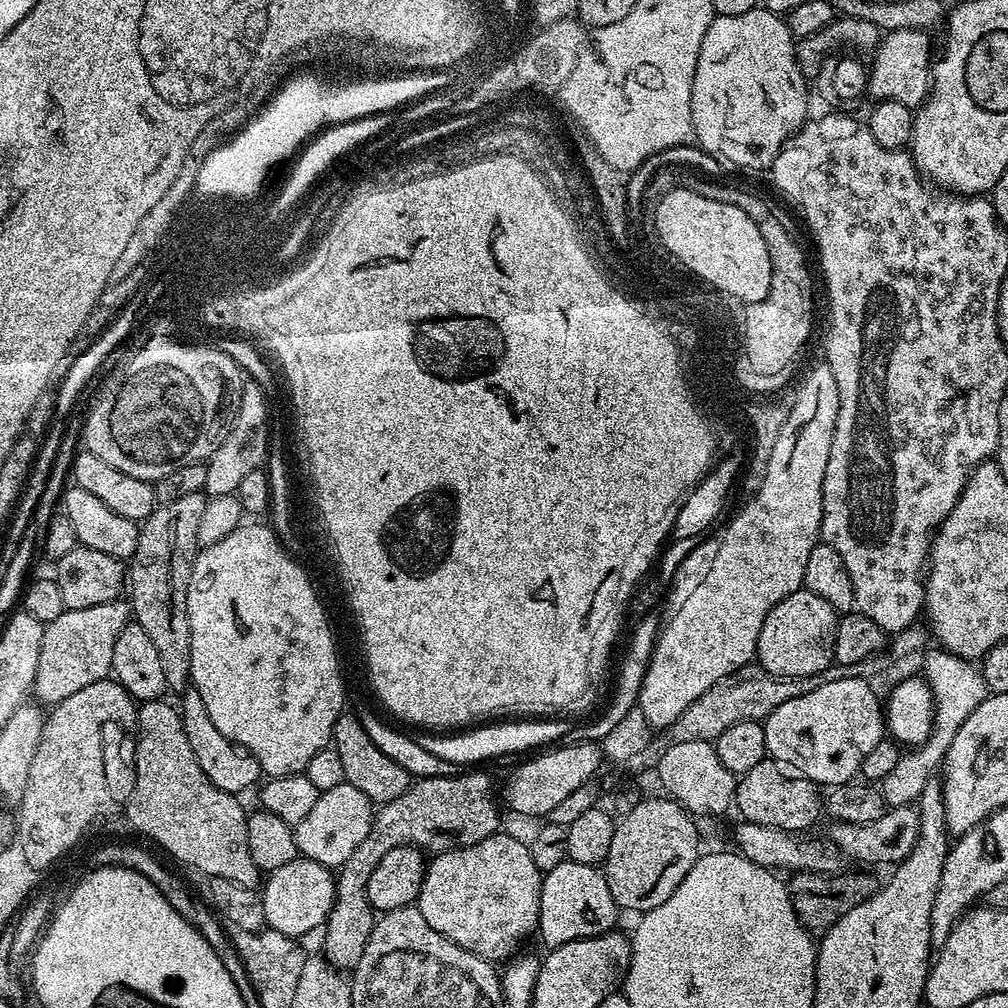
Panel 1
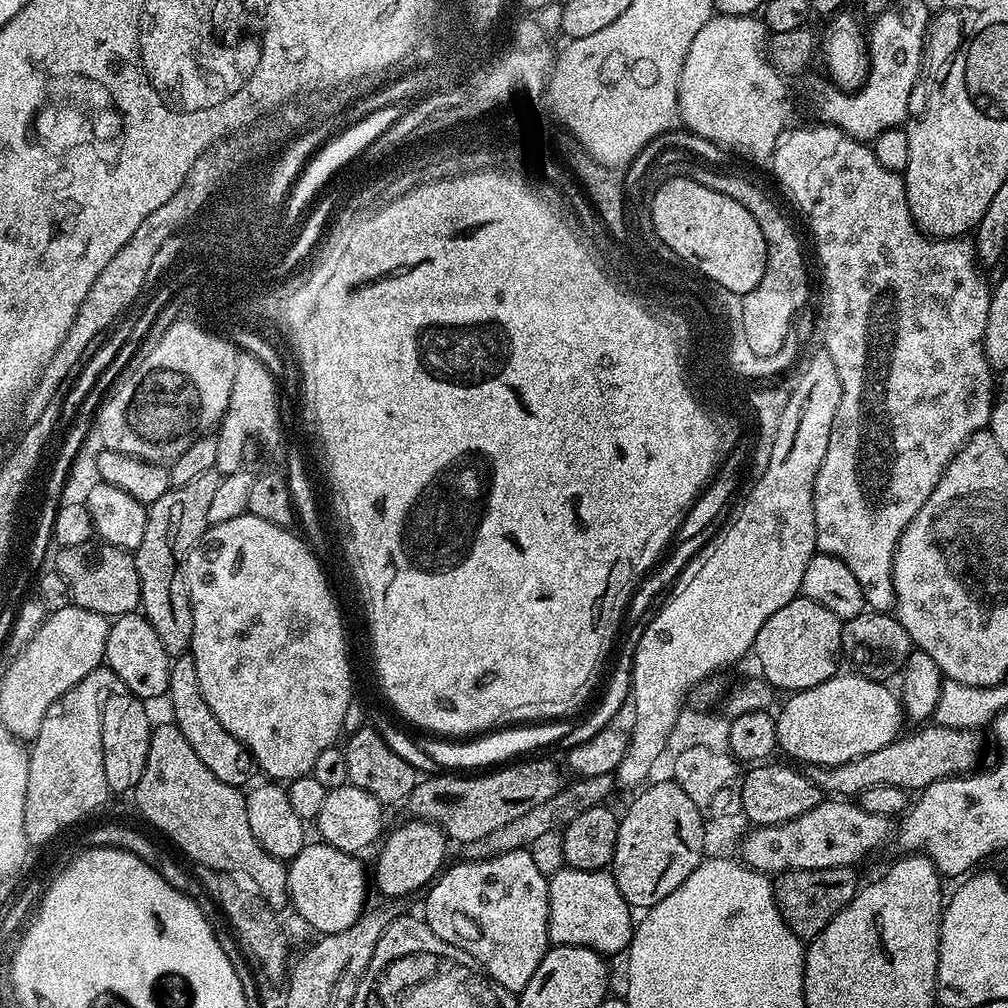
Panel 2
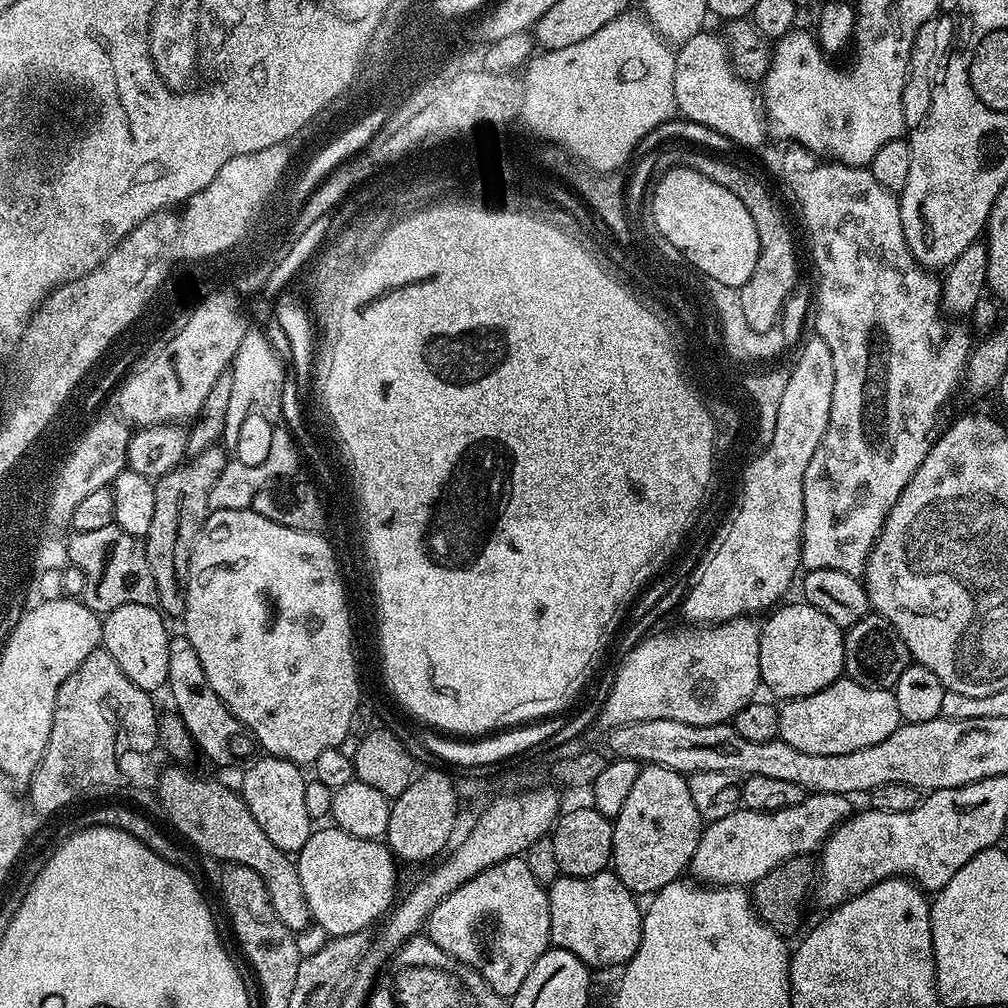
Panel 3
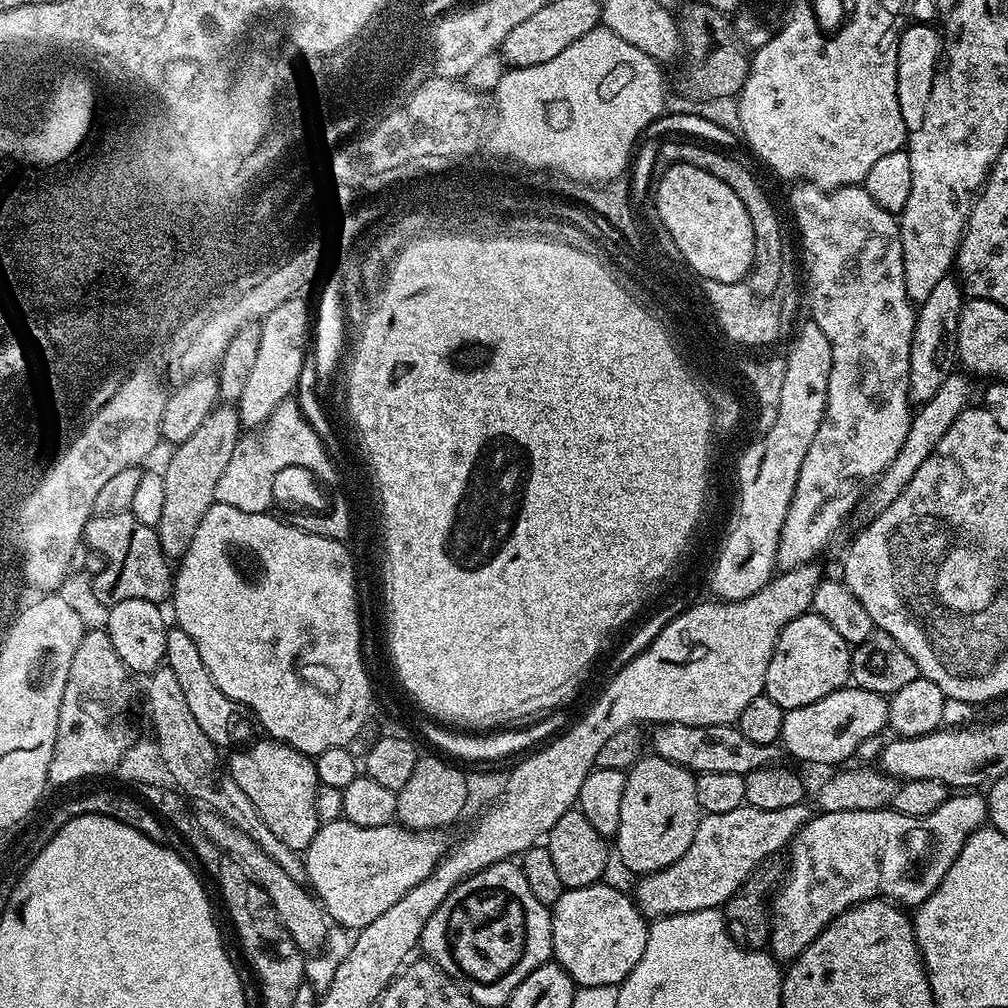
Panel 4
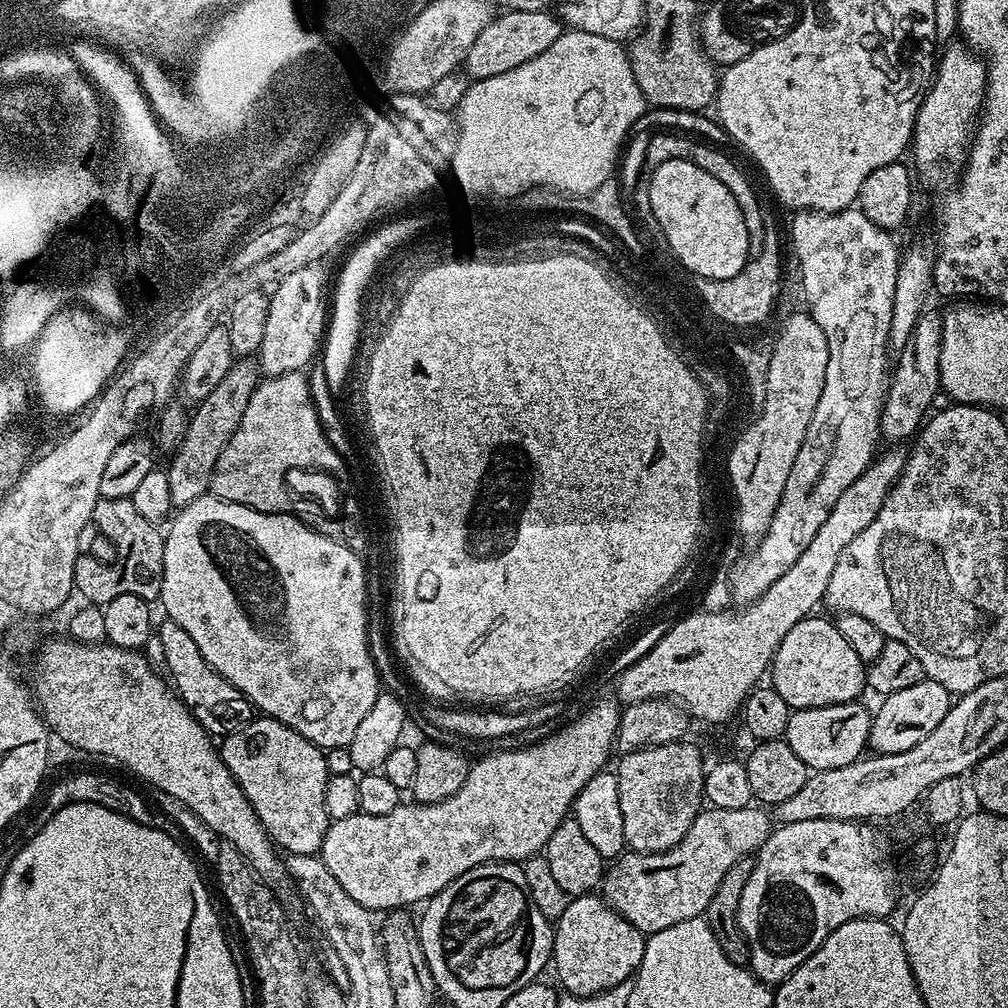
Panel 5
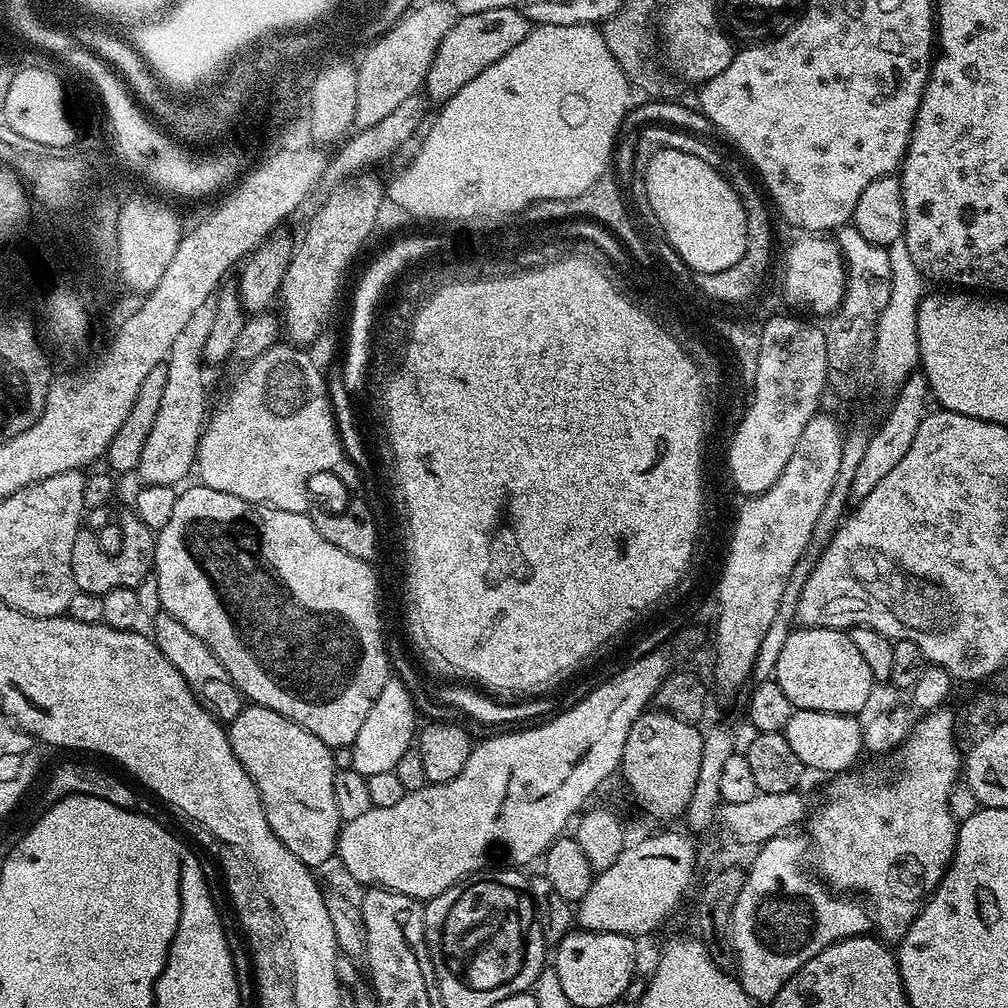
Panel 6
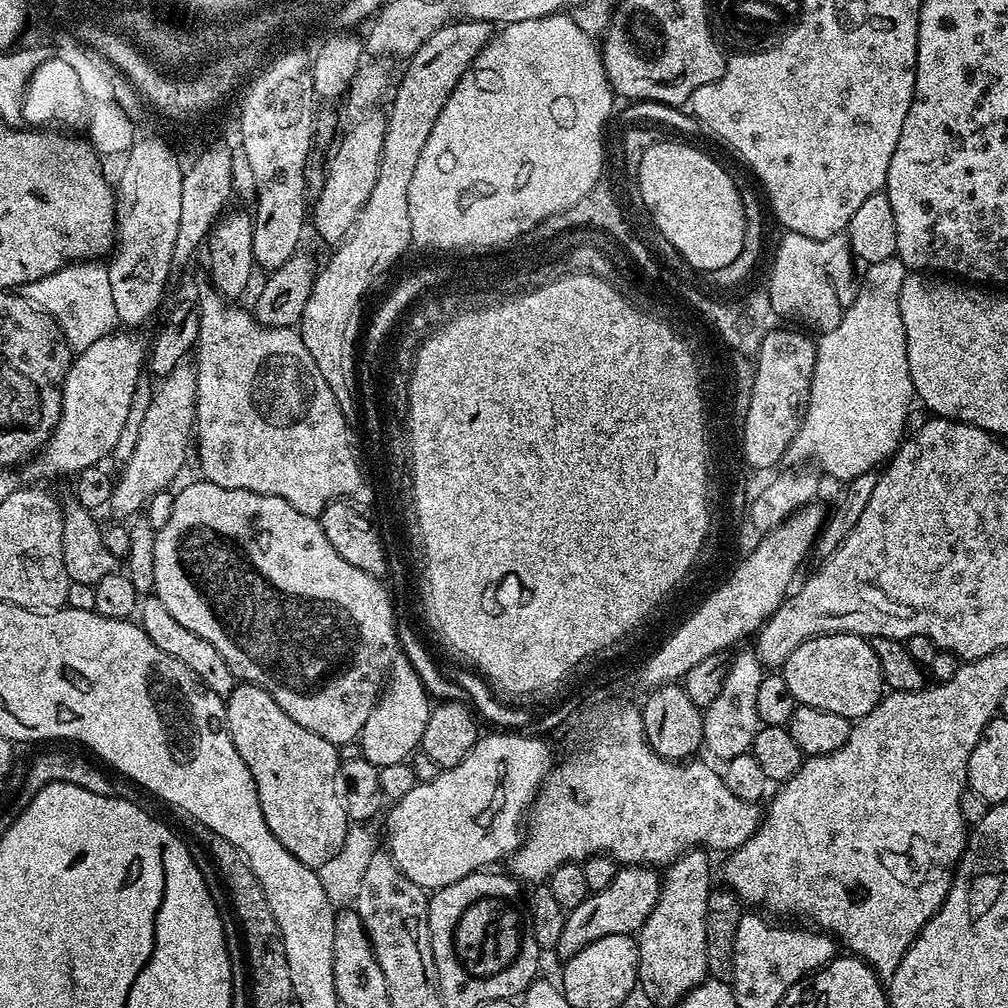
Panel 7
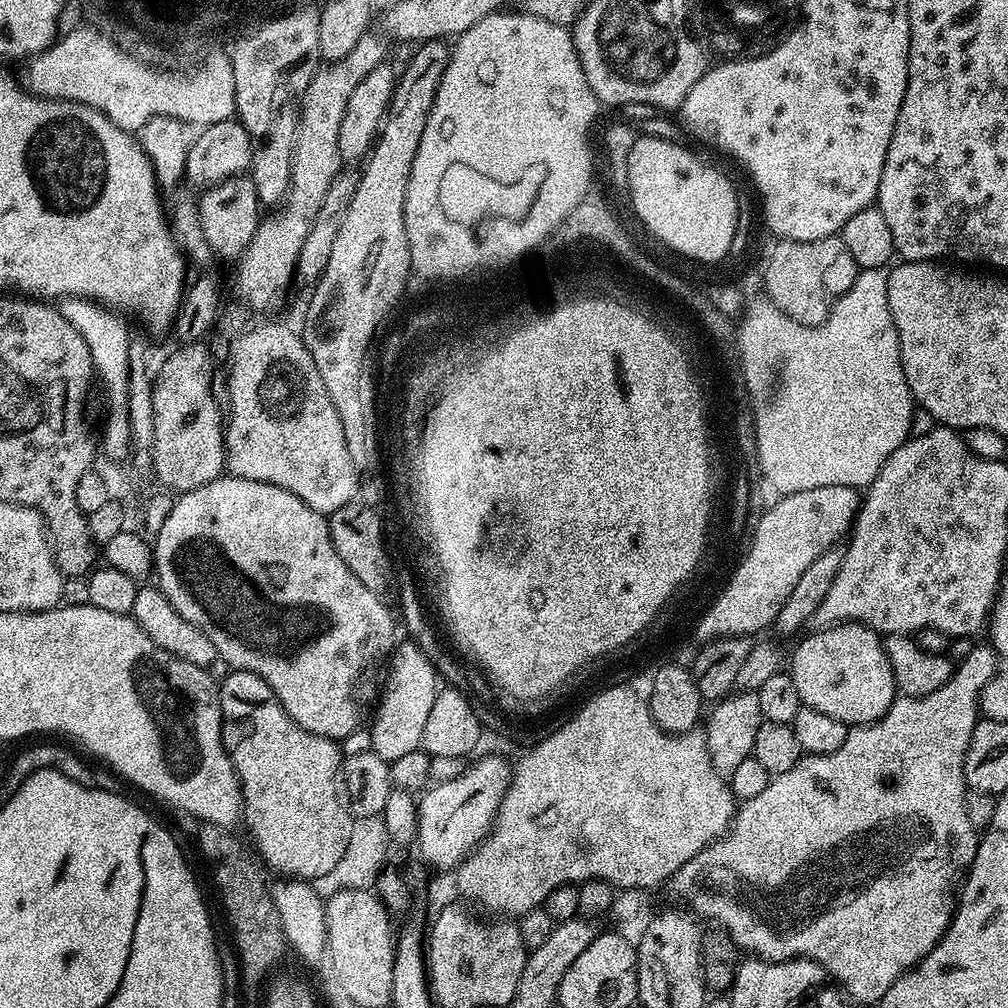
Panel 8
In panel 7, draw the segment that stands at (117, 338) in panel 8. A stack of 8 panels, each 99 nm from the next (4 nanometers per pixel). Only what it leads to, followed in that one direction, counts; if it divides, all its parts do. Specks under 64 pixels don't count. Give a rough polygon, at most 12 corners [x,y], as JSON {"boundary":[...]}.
{"boundary":[[73,262],[18,294],[73,350],[117,331],[107,267]]}

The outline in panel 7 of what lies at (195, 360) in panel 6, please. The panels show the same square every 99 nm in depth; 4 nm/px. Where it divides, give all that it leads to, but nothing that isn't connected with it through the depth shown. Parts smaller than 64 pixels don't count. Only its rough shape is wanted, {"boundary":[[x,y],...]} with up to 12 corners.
{"boundary":[[195,367],[144,408],[106,508],[135,517],[173,487],[196,423]]}

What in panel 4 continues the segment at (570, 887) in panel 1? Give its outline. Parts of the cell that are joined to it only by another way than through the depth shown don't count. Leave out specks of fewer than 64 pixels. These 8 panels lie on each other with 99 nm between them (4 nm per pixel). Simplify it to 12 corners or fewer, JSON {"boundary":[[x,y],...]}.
{"boundary":[[609,882],[551,905],[552,955],[579,987],[619,986],[649,921]]}

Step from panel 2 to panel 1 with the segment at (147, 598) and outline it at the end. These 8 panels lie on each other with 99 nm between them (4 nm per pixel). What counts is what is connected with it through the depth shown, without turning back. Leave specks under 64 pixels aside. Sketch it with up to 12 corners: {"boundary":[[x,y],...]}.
{"boundary":[[204,492],[143,521],[126,588],[162,661],[189,687],[186,594]]}

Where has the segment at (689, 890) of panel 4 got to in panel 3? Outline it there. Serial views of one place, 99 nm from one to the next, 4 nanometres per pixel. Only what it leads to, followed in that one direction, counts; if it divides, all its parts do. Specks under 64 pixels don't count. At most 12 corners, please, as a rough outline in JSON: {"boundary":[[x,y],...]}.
{"boundary":[[842,794],[741,806],[701,831],[704,886],[754,885],[823,848],[853,815]]}

